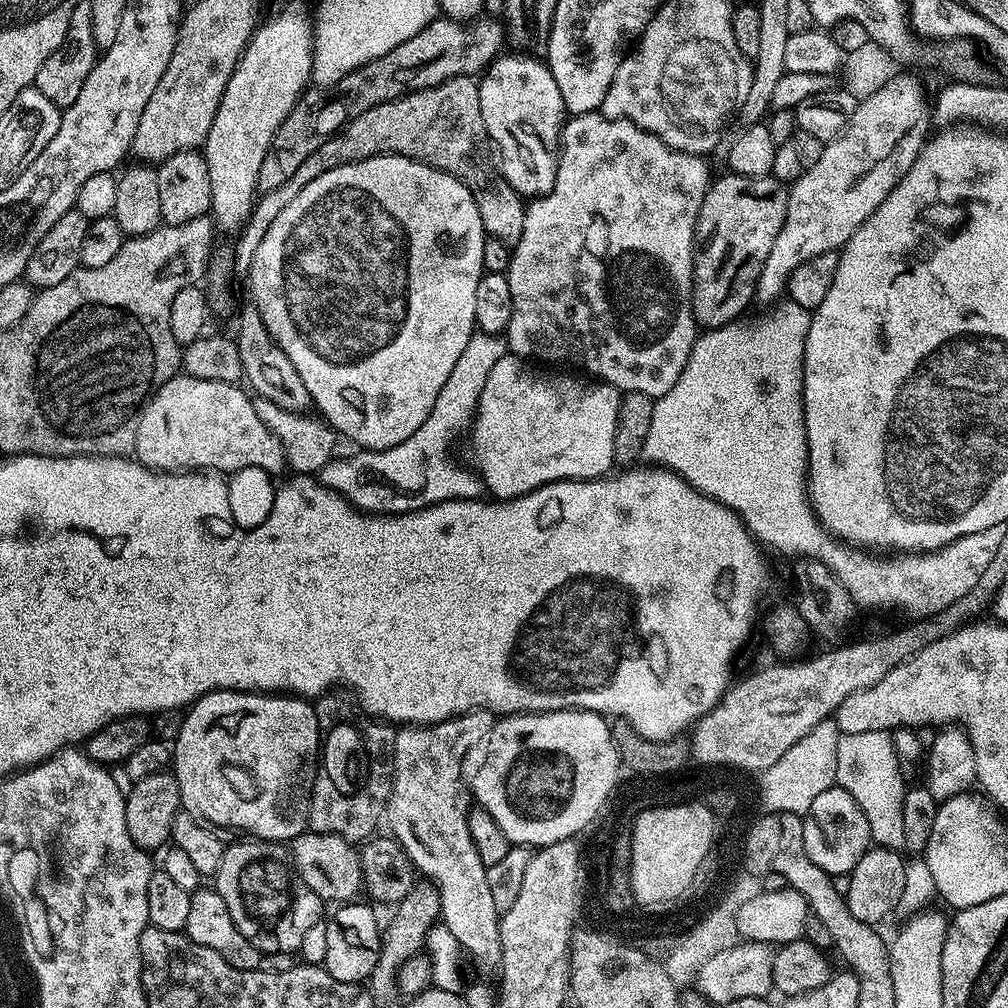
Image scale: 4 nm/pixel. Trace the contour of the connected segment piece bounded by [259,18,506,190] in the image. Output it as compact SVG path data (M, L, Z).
M437 18L418 30L414 38L406 38L402 46L394 46L394 50L366 62L342 78L323 86L309 87L272 136L266 158L262 158L259 187L267 190L286 182L286 178L290 178L290 174L294 174L294 170L298 170L298 166L302 166L302 162L322 146L322 142L366 110L411 92L433 88L450 78L479 77L501 55L503 48L500 47L506 44L501 21L484 19L461 22Z

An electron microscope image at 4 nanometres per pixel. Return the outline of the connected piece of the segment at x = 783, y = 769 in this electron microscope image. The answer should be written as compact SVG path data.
M835 719L818 722L818 726L814 726L806 738L798 738L798 742L794 742L794 746L774 762L774 766L764 769L759 777L758 791L770 812L807 814L814 798L818 798L822 790L833 788L838 770L838 738L841 735Z

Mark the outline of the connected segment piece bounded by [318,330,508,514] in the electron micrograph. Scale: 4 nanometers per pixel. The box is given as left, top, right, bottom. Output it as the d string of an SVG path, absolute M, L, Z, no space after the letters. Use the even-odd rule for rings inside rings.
M473 331L470 342L458 357L446 386L438 393L434 410L426 414L426 422L398 446L390 446L381 452L353 451L353 456L333 458L321 468L318 479L321 484L333 488L361 511L373 514L399 514L413 512L444 500L474 500L481 495L482 481L475 471L455 468L448 461L448 443L467 429L474 414L482 386L494 370L494 362L508 352L508 341L494 332Z

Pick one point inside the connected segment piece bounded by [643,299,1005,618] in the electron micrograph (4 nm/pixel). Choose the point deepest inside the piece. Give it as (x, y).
(732, 426)

